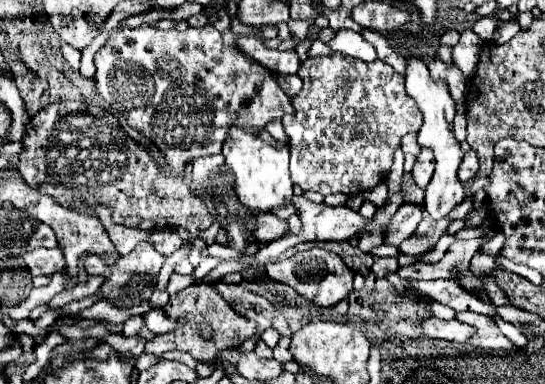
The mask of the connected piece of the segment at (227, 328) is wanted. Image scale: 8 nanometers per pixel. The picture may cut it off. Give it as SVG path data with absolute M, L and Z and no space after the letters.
M191 285L191 287L185 287L181 293L177 293L175 297L169 299L167 307L165 307L165 315L179 323L179 327L167 331L167 333L161 333L161 335L155 335L147 345L147 353L155 353L155 355L161 355L163 351L167 349L181 349L181 351L189 351L191 349L191 343L193 339L199 339L197 343L201 345L203 343L203 335L199 333L199 325L209 325L211 327L211 339L209 341L227 341L223 349L229 349L233 345L239 345L239 343L245 343L247 339L251 337L257 337L259 339L259 333L257 333L257 325L255 321L249 321L247 317L243 317L241 313L237 313L225 299L223 295L213 287L213 285Z

